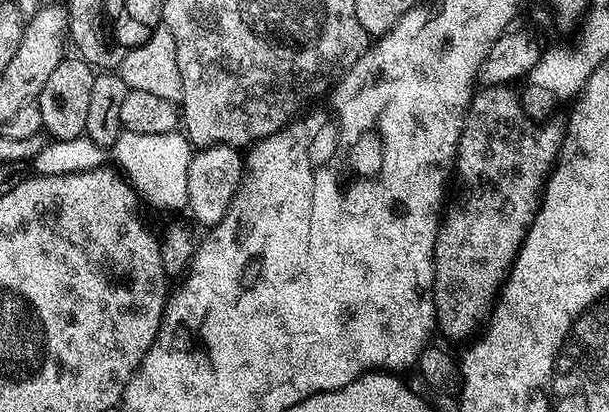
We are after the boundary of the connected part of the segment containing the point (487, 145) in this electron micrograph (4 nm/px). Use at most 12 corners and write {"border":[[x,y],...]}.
{"border":[[473,94],[434,245],[436,325],[471,340],[565,128]]}

